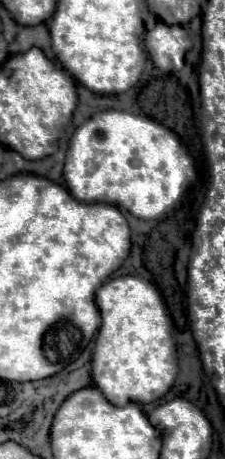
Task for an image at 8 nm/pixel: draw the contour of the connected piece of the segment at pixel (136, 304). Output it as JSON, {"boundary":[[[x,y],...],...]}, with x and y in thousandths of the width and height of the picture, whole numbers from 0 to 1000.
{"boundary":[[[529,601],[529,606],[476,610],[431,632],[431,667],[449,680],[449,715],[422,741],[413,784],[404,784],[404,797],[413,797],[404,819],[422,841],[511,885],[556,885],[564,876],[662,880],[724,867],[778,832],[787,776],[778,776],[778,745],[760,732],[760,702],[742,688],[742,671],[689,619],[671,619],[627,601]]]}

